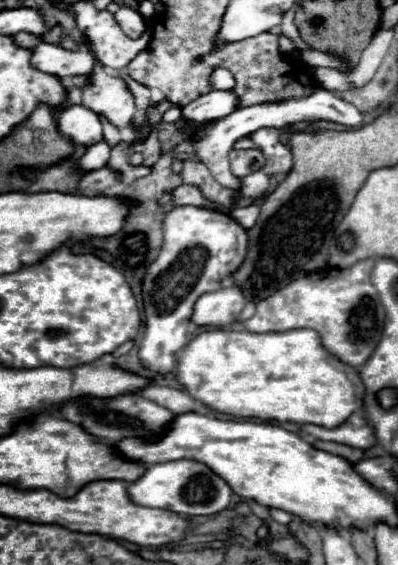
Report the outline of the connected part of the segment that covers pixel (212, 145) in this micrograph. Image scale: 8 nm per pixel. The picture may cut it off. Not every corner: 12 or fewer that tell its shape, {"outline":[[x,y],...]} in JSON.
{"outline":[[317,88],[303,100],[231,112],[193,140],[199,160],[231,190],[233,142],[259,130],[329,120],[347,128],[363,112]]}

